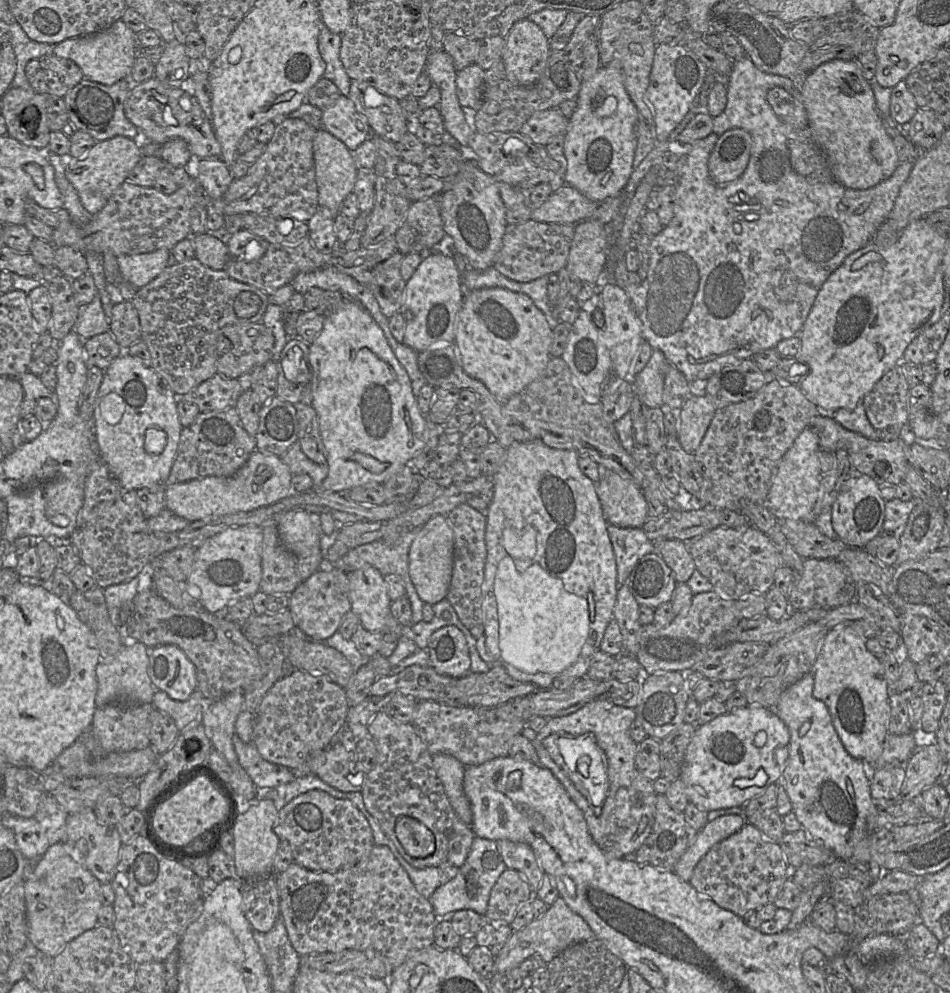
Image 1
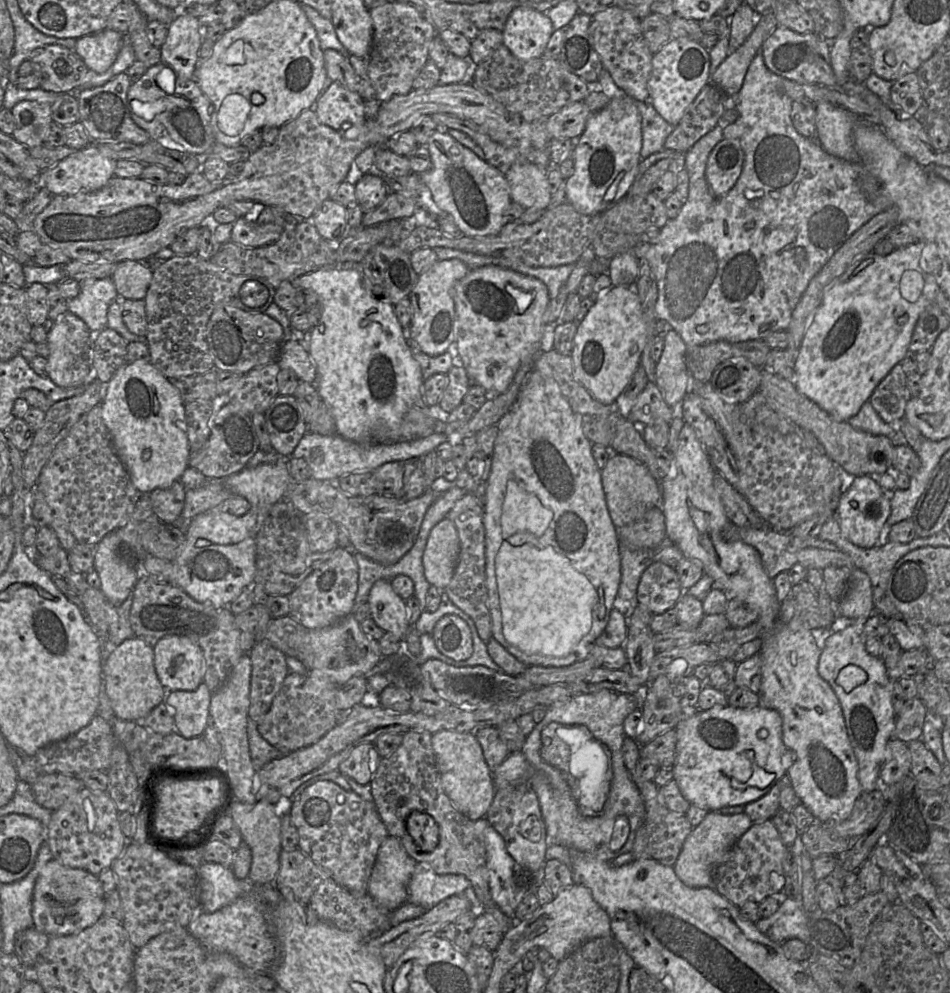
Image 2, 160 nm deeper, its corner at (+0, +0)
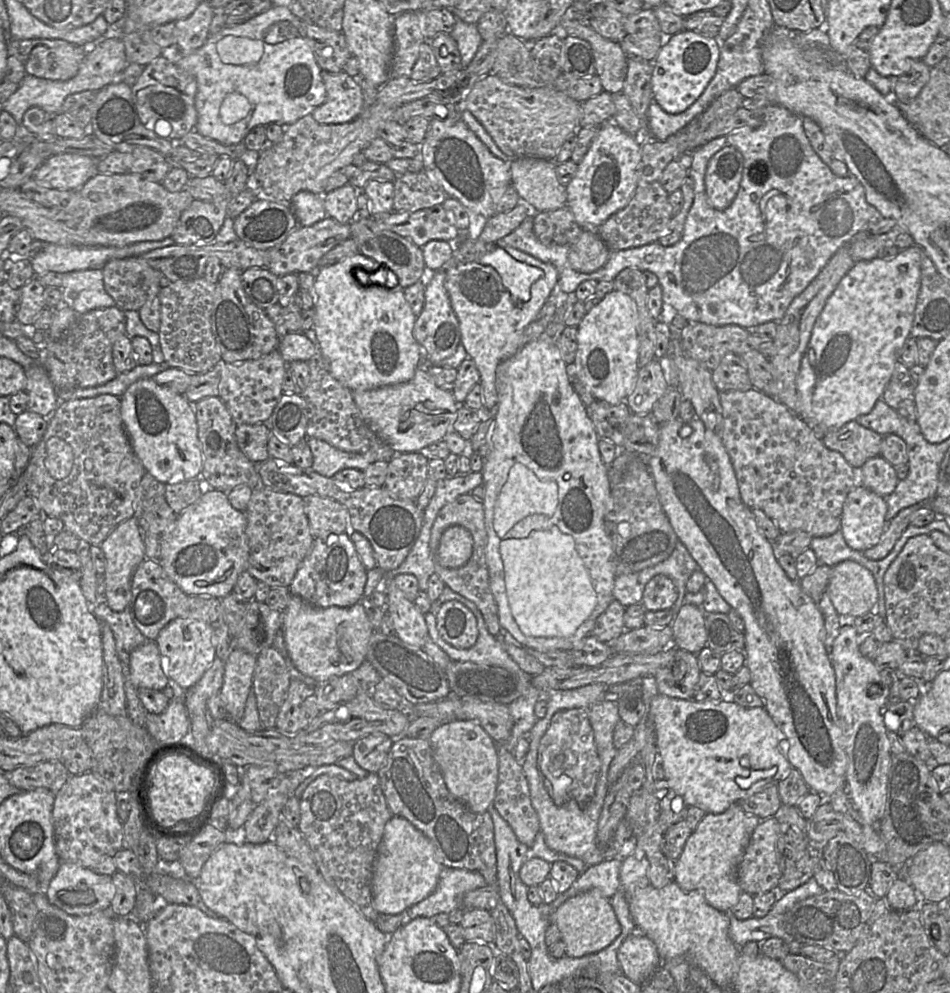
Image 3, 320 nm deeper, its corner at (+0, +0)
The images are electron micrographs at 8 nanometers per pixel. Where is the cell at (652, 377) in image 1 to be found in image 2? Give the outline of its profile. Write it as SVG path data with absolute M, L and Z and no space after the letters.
M672 328L664 336L664 347L656 363L655 384L668 406L683 401L686 393L692 393L691 376L686 365L687 346Z

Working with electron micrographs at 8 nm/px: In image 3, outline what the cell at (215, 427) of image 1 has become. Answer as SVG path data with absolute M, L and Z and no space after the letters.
M236 423L235 435L240 450L254 463L261 463L270 458L268 437L270 427L266 423L249 425Z

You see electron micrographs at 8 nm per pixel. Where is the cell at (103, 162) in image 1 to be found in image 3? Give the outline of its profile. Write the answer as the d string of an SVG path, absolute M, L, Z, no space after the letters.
M75 153L53 155L34 172L41 185L58 190L77 190L98 172L97 161Z

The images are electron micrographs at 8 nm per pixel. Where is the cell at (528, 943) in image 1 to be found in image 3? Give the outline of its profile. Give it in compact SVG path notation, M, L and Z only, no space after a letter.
M591 889L567 899L551 915L565 943L565 955L573 958L597 953L608 947L620 934L621 926L610 904L600 890Z

